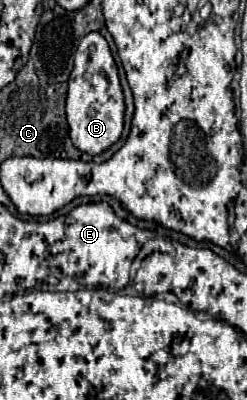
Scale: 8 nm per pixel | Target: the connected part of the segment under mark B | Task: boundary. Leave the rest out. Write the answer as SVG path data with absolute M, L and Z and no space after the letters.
M101 33L85 35L75 51L75 65L69 75L65 111L69 123L69 137L73 145L83 153L99 155L121 137L123 115L125 115L123 91L119 85L117 65Z

